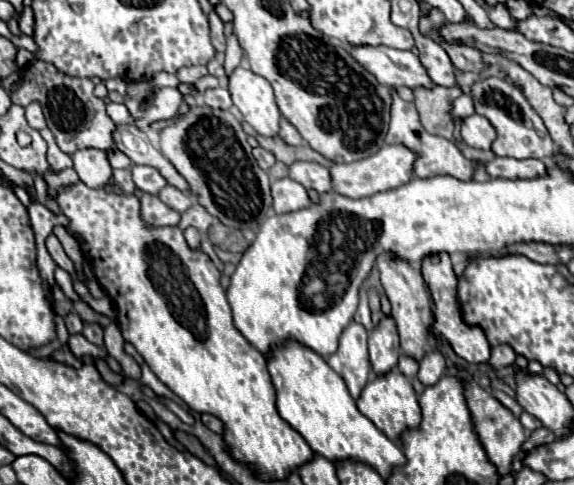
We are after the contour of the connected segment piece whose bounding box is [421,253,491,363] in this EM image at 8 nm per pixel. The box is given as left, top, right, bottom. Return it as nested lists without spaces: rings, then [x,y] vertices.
[[[437,253],[437,255],[429,255],[423,259],[423,279],[431,289],[433,295],[433,303],[435,303],[435,323],[433,323],[433,333],[447,339],[451,343],[451,347],[455,349],[455,353],[459,357],[463,357],[469,363],[485,363],[489,361],[489,343],[485,339],[485,333],[481,331],[481,327],[477,325],[469,325],[463,321],[461,315],[461,305],[457,303],[457,275],[451,267],[451,259],[445,253]]]

